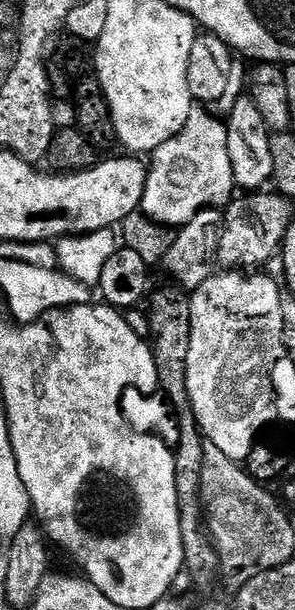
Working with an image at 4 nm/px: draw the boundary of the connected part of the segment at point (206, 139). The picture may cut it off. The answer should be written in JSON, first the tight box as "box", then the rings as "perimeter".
{"box":[140,107,235,227],"perimeter":[[[194,107],[187,123],[183,123],[183,131],[151,154],[140,212],[160,225],[180,227],[203,209],[227,206],[235,197],[228,134],[220,116],[213,116],[205,107]]]}

